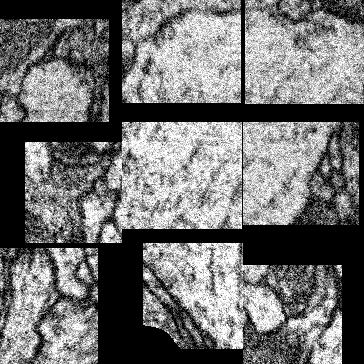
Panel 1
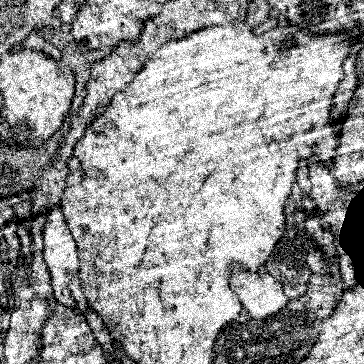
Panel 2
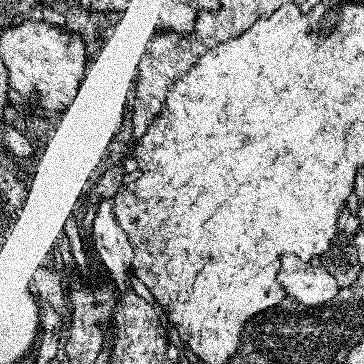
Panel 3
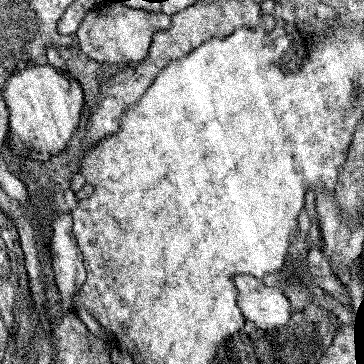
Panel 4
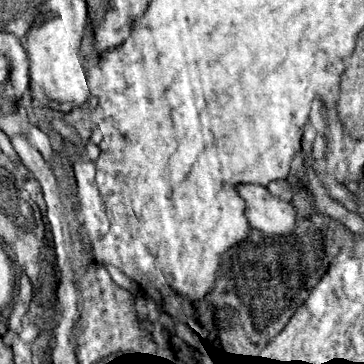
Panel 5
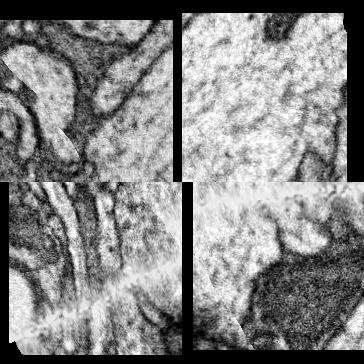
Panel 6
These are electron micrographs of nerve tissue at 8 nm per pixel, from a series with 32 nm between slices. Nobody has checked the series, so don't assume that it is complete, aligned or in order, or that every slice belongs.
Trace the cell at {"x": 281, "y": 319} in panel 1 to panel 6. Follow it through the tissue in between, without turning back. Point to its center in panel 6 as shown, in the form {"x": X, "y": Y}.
{"x": 303, "y": 237}

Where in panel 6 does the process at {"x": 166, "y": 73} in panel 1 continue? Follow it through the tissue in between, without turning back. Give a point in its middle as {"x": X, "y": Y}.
{"x": 188, "y": 147}

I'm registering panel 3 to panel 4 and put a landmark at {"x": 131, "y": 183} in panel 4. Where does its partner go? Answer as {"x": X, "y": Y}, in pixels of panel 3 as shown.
{"x": 180, "y": 166}

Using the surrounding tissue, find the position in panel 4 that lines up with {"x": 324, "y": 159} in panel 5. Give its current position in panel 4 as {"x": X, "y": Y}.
{"x": 318, "y": 251}

